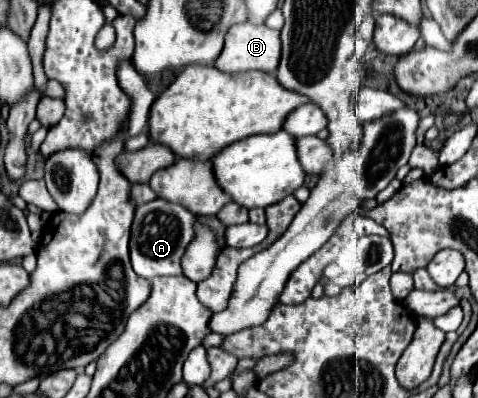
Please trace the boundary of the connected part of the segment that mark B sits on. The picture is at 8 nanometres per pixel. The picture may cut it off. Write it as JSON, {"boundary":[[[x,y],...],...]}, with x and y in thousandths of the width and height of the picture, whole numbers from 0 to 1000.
{"boundary":[[[506,55],[485,65],[473,80],[473,106],[469,106],[469,126],[456,141],[456,151],[448,156],[448,166],[464,181],[519,181],[519,176],[548,176],[548,181],[565,181],[577,186],[586,156],[586,80],[569,75],[552,60],[536,65],[523,55]]]}

